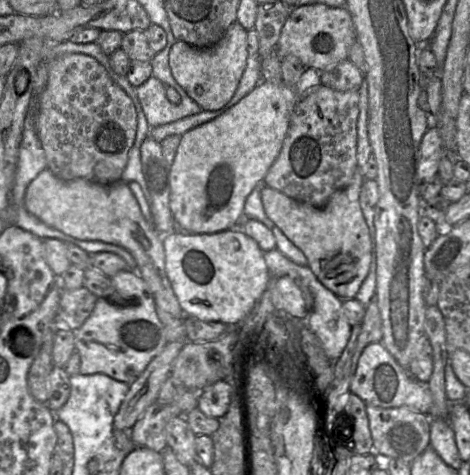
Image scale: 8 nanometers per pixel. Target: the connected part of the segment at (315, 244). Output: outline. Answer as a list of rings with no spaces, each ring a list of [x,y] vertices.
[[[357,169],[348,186],[334,192],[323,207],[299,202],[268,186],[261,190],[268,218],[304,253],[316,278],[340,299],[355,298],[370,269],[371,237],[359,202],[364,179]]]

